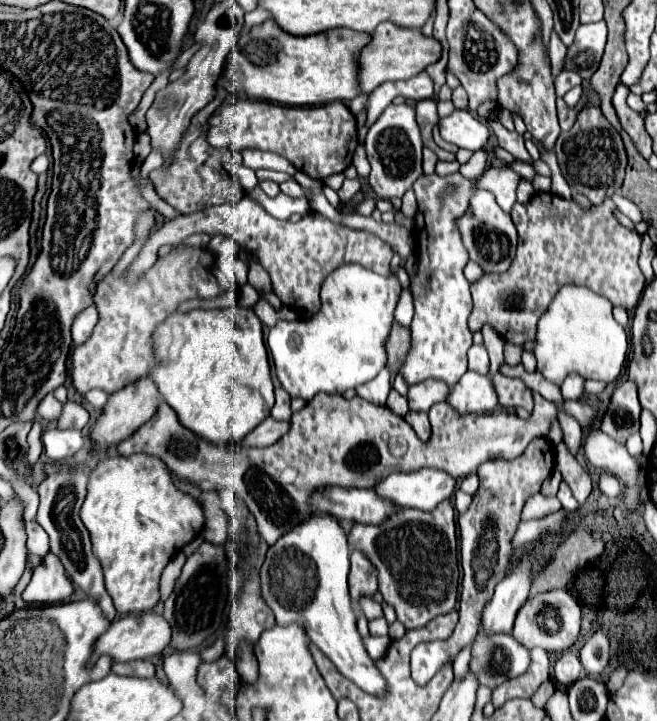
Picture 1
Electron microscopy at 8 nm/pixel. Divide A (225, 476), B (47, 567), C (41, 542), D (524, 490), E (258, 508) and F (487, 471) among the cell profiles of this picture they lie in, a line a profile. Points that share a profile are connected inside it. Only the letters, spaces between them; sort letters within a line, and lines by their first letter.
A E
B
C
D F

